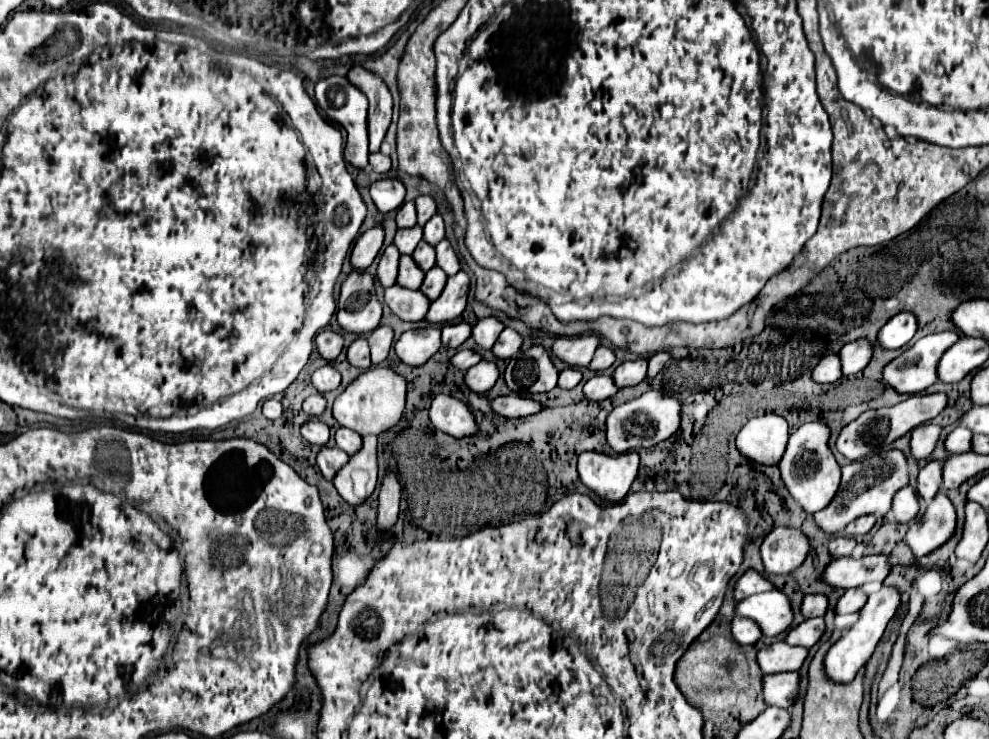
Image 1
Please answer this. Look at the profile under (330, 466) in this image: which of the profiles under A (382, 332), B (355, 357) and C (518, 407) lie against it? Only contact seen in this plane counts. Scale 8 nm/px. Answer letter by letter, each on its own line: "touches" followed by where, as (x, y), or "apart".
A: apart
B: apart
C: apart

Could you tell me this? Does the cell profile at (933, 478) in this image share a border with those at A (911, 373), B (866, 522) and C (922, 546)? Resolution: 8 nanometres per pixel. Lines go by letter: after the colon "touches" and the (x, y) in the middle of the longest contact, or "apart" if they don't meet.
A: apart
B: apart
C: touches (934, 496)

